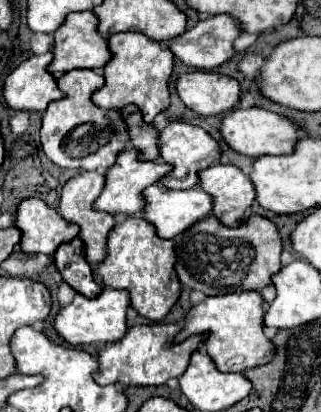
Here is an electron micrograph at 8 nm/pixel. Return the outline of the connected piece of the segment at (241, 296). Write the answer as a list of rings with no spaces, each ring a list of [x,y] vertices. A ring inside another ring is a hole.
[[[240,291],[218,297],[208,297],[204,303],[194,305],[190,319],[184,323],[184,329],[178,333],[176,341],[184,341],[190,335],[210,333],[206,339],[206,351],[216,361],[220,371],[246,371],[258,365],[266,365],[276,355],[276,345],[264,335],[264,307],[262,297],[256,291]]]

